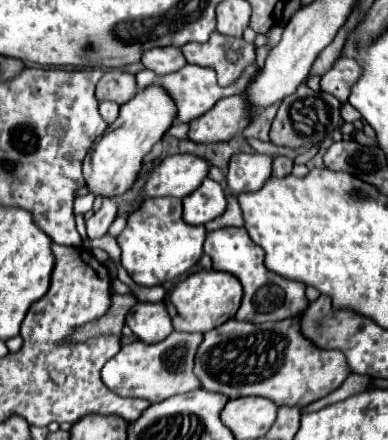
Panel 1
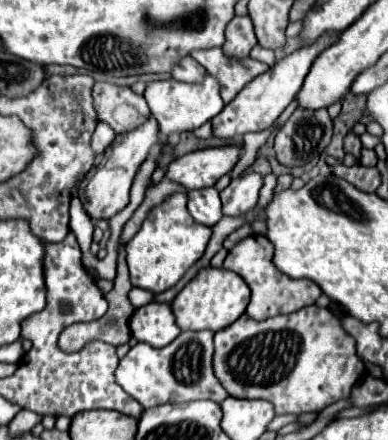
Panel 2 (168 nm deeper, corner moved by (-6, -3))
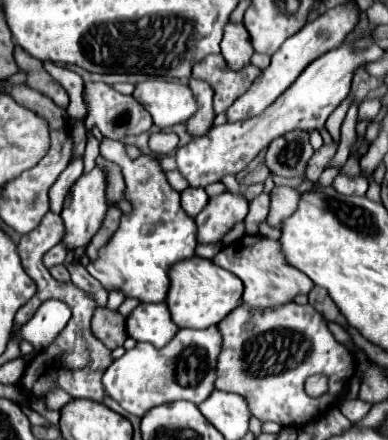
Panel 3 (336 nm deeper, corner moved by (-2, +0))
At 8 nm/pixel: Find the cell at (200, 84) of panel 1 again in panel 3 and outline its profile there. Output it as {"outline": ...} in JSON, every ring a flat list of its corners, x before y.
{"outline":[[146,80,136,84,132,96,150,112,158,128,186,122,196,112,192,90,172,80]]}

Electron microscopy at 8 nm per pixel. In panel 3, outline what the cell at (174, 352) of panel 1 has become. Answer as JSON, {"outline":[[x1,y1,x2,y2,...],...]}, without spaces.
{"outline":[[216,326,204,330,184,328,178,330,172,342,164,348,156,348,152,344,136,344,132,350,126,350,122,358,114,360,106,368,102,376,102,386,106,394,112,400,116,400,126,412,140,418,150,408,176,400,188,400,192,404,200,404,214,390,216,362,220,350,222,350,222,334]]}

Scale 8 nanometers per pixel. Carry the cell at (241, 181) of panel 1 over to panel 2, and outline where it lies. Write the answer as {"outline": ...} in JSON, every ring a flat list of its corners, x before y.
{"outline":[[246,173,230,181,230,185,220,191,222,211,224,215,244,215,258,201,258,191,264,185,264,177,260,173]]}

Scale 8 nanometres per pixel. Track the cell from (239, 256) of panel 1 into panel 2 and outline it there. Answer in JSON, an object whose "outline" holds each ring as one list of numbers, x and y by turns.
{"outline":[[250,235,250,237,242,239,240,243,236,243,228,251,228,257,224,259,224,269,230,269,230,271,238,273,240,277,244,277,244,281,252,289,252,301,246,309,246,315,252,319,258,319,258,321,270,319,276,315,288,315,302,307,314,305,316,299,322,295,322,289,314,281,290,279,288,275,280,273,276,269,276,265,272,263,272,255,274,255,274,247,264,235]]}

